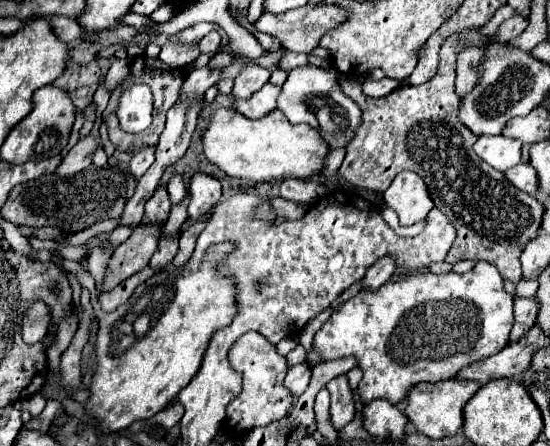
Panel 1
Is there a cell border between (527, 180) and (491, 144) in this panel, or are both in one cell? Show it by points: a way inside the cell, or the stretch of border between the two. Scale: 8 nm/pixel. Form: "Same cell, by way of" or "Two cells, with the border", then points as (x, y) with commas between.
Two cells, with the border (504, 172), (508, 171), (511, 167), (517, 166), (521, 162)

